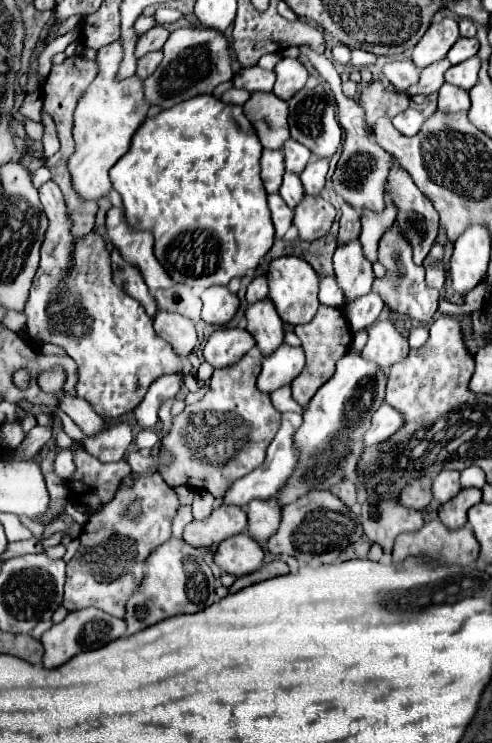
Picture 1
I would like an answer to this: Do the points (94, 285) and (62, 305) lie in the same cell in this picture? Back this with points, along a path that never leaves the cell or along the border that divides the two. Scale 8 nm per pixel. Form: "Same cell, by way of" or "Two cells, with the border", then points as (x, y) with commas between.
Same cell, by way of (76, 290)

